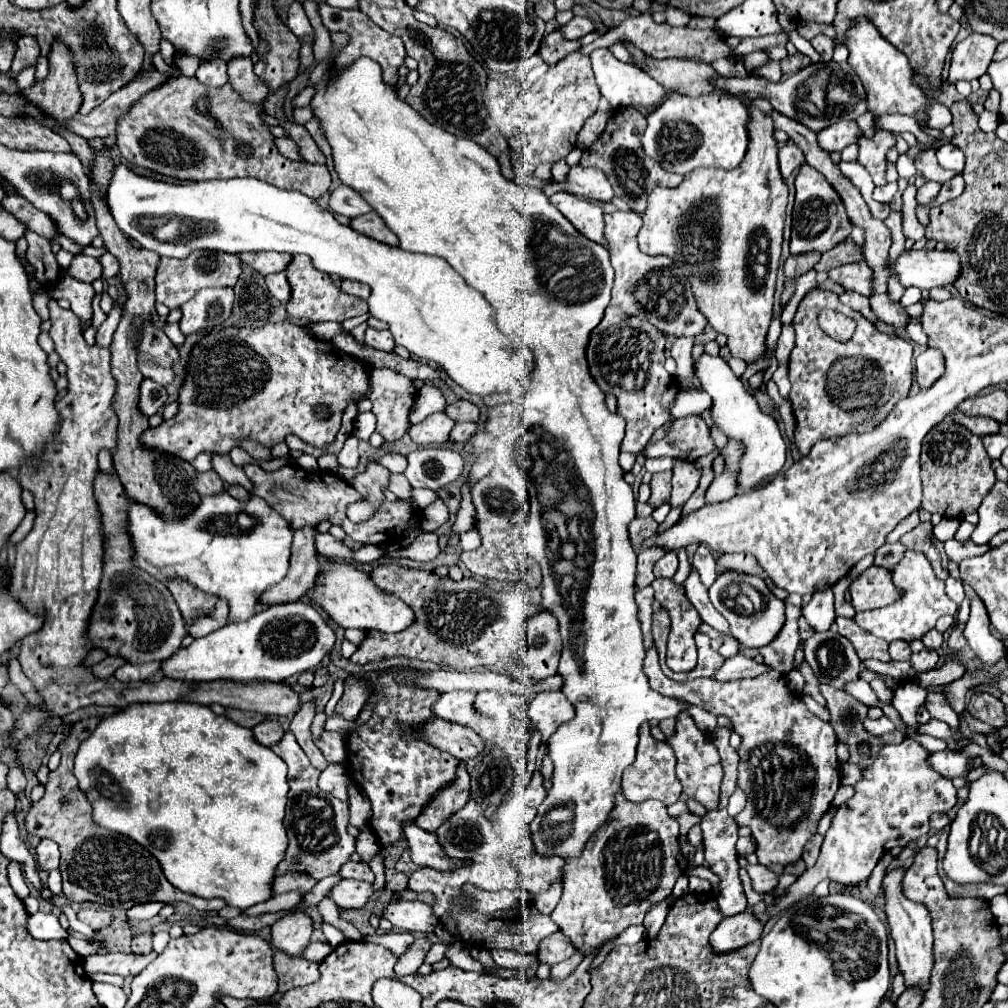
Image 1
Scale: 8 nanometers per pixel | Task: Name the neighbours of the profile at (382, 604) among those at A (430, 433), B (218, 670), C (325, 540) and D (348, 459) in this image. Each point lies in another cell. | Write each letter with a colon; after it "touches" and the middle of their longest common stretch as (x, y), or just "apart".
A: apart
B: touches (316, 607)
C: touches (323, 554)
D: apart

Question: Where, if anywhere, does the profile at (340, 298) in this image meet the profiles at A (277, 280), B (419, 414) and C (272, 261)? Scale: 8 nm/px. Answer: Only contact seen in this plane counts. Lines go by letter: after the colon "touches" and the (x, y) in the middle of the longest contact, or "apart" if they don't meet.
A: touches (288, 284)
B: apart
C: touches (288, 263)

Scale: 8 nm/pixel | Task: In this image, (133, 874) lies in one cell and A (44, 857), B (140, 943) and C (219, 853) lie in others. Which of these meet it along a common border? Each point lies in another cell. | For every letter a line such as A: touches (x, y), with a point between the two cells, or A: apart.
A: touches (51, 839)
B: apart
C: touches (129, 836)

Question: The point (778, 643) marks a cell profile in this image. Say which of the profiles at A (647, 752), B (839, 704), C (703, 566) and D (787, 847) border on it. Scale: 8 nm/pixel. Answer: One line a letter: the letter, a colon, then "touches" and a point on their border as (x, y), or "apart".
A: apart
B: apart
C: apart
D: touches (778, 671)

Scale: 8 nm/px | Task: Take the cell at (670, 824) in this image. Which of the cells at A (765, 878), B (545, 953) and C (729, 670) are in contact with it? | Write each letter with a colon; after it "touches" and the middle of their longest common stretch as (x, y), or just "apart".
A: apart
B: touches (568, 938)
C: apart

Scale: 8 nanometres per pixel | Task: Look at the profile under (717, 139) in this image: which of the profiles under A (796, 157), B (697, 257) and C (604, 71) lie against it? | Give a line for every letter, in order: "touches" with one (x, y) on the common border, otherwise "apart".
A: apart
B: touches (742, 159)
C: touches (660, 105)

